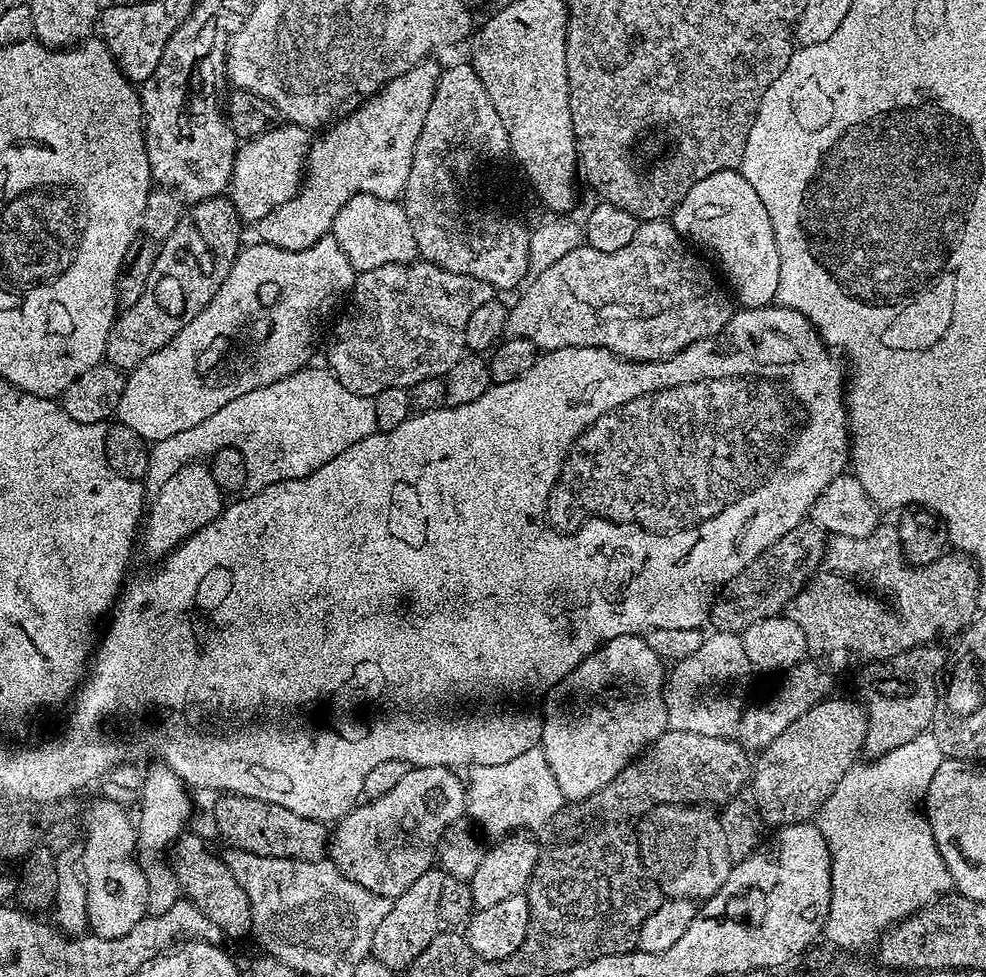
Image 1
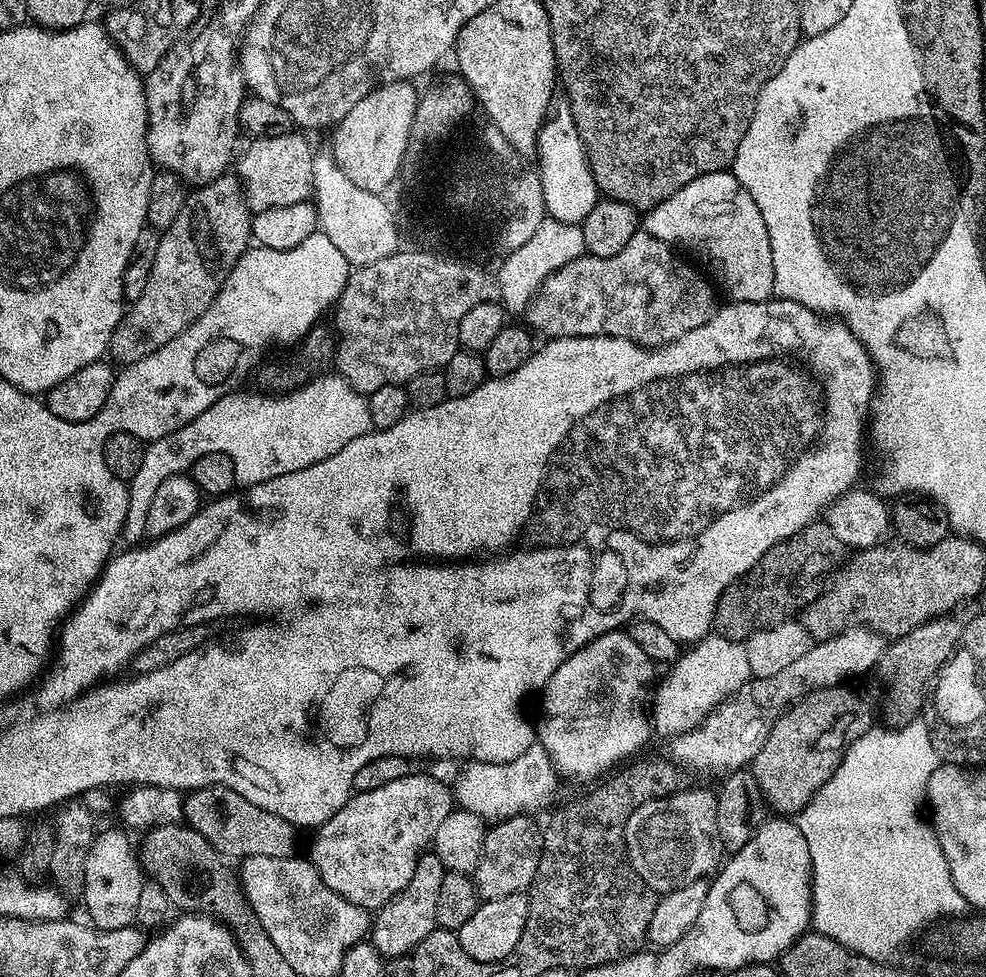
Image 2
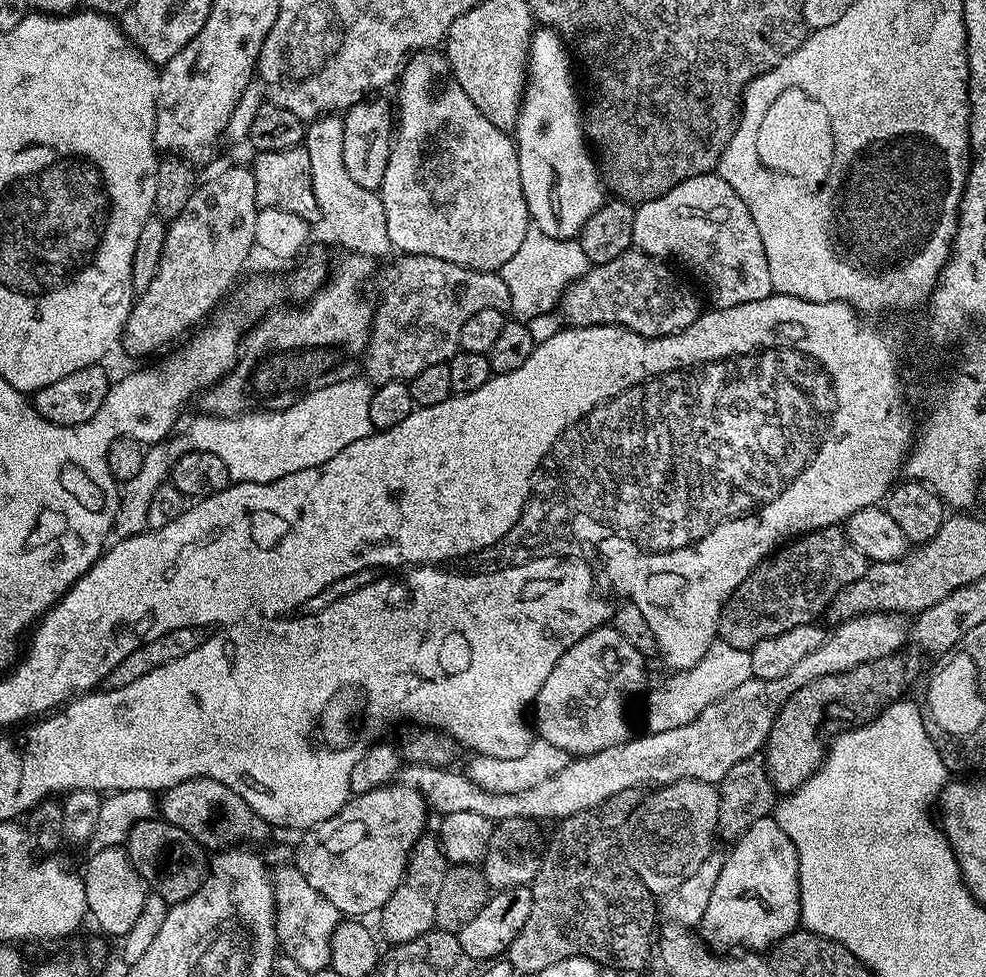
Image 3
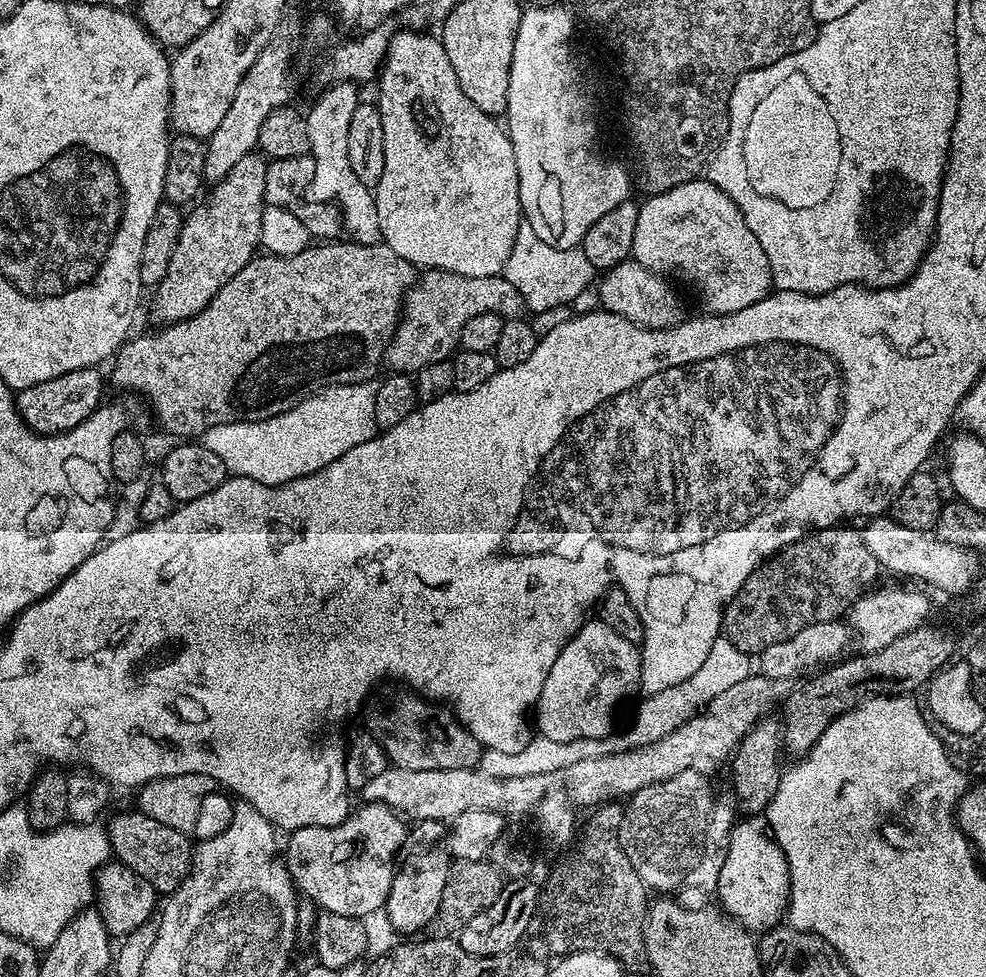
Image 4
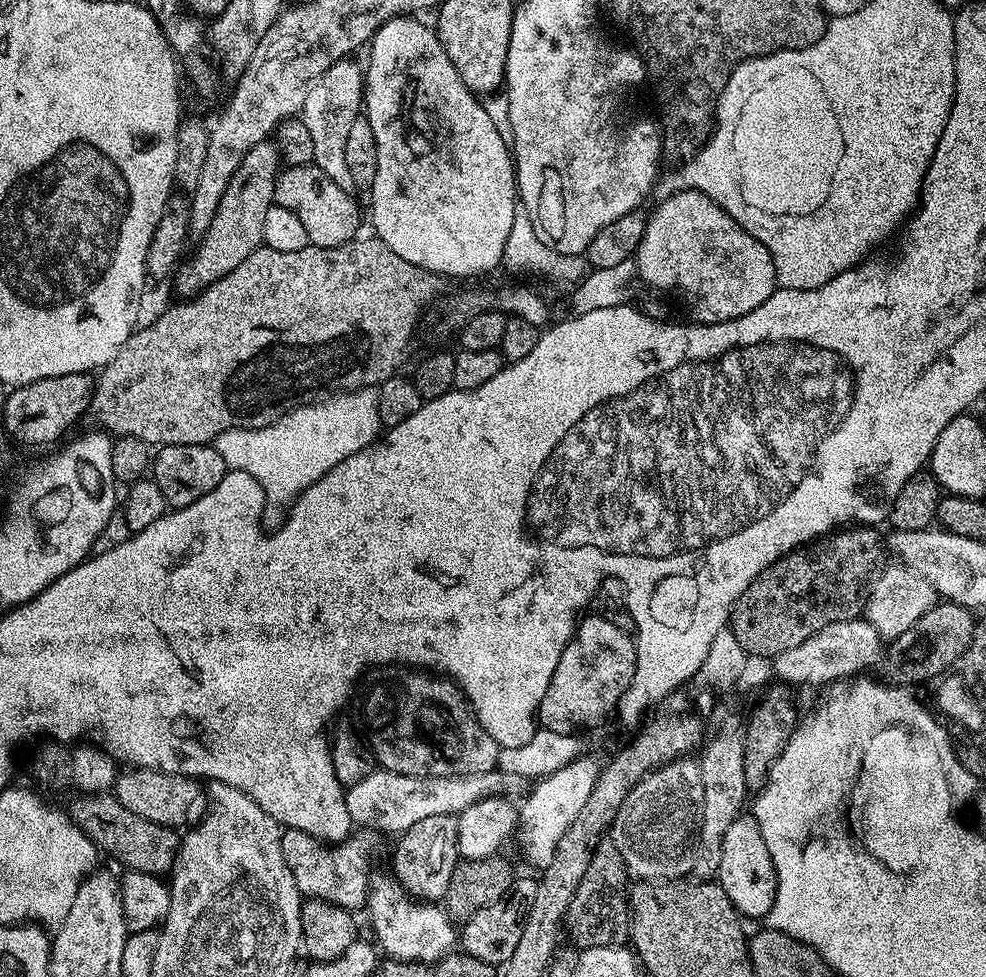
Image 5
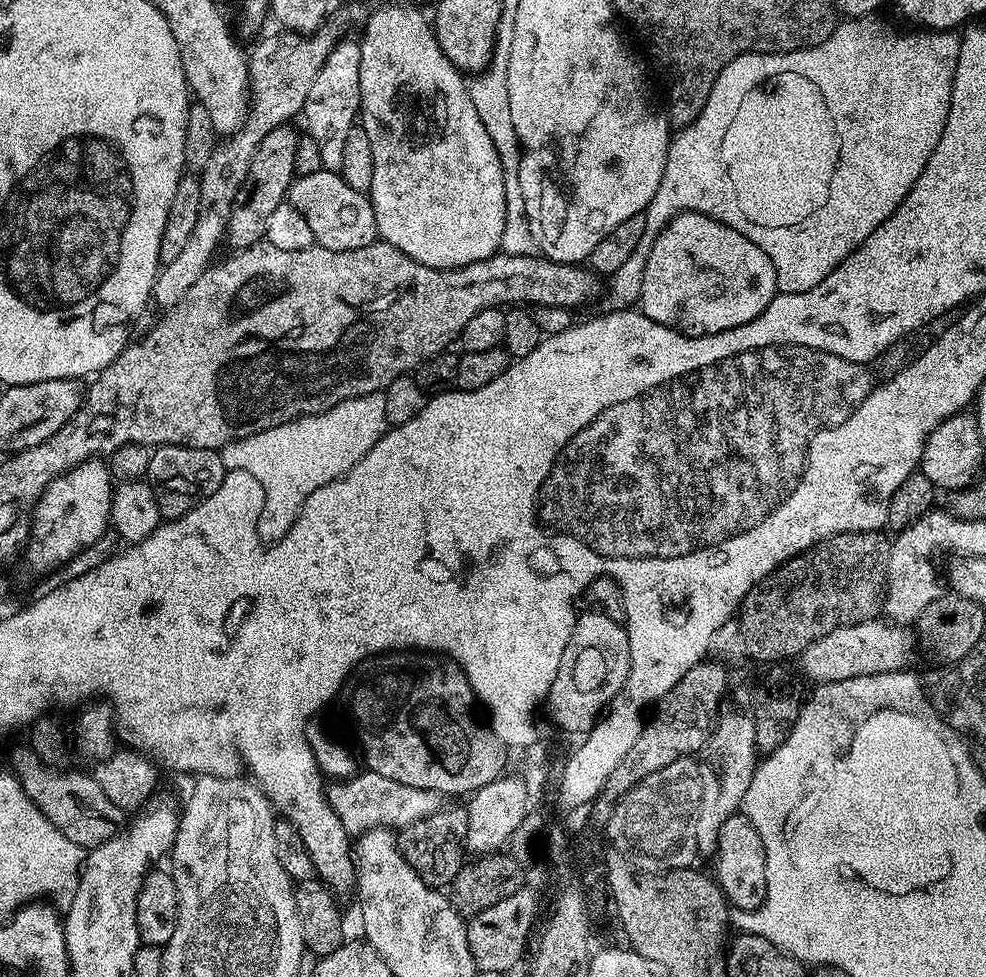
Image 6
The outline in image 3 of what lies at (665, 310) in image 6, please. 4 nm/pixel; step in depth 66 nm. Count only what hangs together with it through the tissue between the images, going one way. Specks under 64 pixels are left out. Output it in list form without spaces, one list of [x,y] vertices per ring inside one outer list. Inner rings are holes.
[[[718,174],[695,176],[667,192],[662,198],[639,205],[634,214],[633,245],[648,256],[658,260],[677,260],[684,268],[689,268],[704,283],[711,302],[717,308],[742,306],[746,302],[758,302],[773,295],[770,282],[770,262],[766,262],[766,246],[762,246],[762,234],[746,210],[746,202],[734,194],[734,186]]]

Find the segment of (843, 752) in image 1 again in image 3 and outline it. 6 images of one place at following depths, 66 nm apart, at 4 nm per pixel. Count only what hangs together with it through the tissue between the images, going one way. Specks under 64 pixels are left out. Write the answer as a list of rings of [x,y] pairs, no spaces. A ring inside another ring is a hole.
[[[901,650],[893,656],[864,662],[845,673],[820,677],[798,690],[782,706],[769,732],[766,751],[762,756],[770,782],[777,793],[797,792],[823,765],[837,734],[869,724],[883,713],[880,711],[887,704],[894,703],[915,682],[916,675],[920,672],[921,657],[916,656],[911,656],[908,650]]]

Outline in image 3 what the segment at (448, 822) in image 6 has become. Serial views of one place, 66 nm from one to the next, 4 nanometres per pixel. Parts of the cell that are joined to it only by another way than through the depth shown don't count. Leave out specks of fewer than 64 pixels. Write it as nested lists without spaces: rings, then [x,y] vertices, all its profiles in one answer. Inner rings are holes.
[[[431,834],[421,836],[408,856],[402,882],[394,890],[394,894],[390,894],[390,898],[378,913],[381,928],[379,931],[382,936],[384,931],[389,945],[405,944],[436,928],[434,906],[438,906],[438,893],[442,891],[442,881],[446,878],[449,867],[439,839]]]

